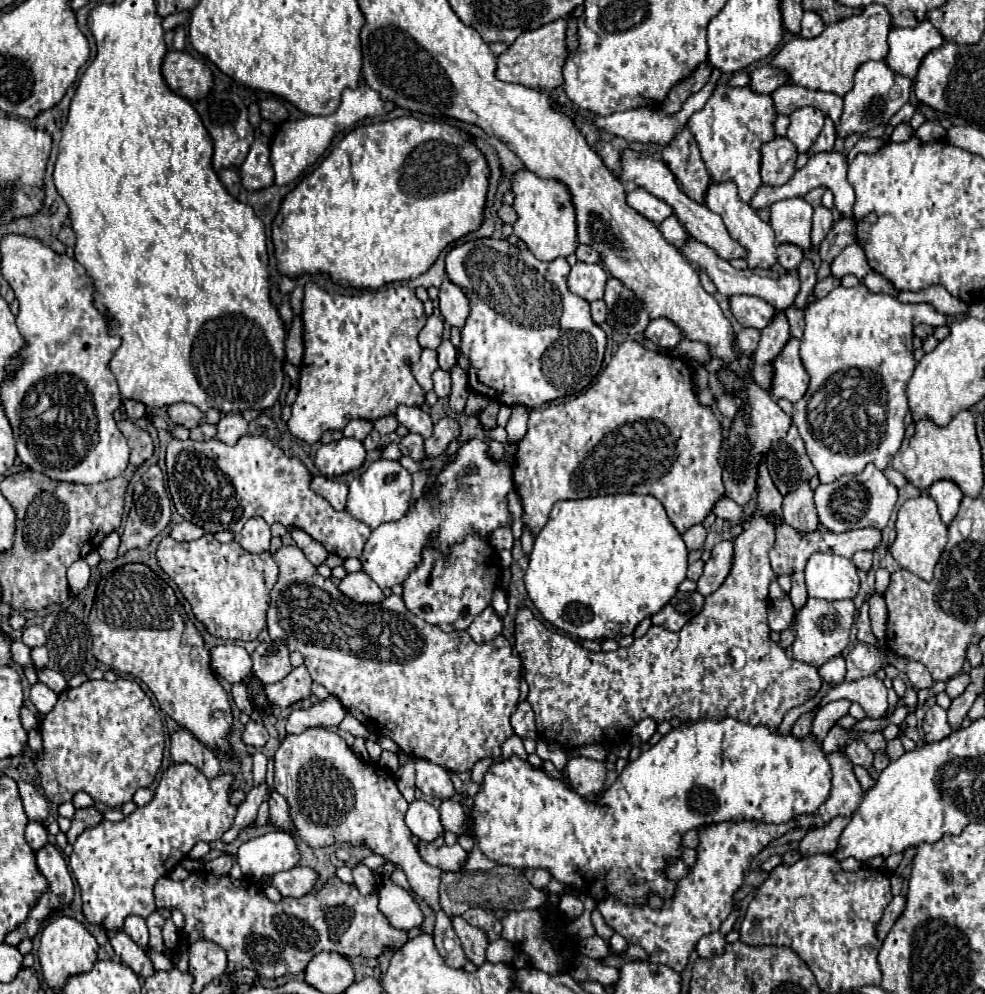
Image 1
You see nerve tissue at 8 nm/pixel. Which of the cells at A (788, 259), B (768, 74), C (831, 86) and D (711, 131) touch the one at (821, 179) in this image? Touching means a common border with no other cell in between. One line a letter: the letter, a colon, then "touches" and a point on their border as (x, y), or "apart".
A: apart
B: apart
C: apart
D: touches (755, 193)

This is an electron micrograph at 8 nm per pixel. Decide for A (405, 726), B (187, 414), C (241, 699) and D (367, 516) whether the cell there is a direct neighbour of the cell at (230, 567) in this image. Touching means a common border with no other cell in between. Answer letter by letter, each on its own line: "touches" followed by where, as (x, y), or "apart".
A: touches (272, 588)
B: apart
C: apart
D: apart

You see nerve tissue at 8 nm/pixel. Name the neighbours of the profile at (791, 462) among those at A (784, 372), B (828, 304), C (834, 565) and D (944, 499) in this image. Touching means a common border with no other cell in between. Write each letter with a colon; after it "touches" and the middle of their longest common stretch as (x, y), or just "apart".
A: apart
B: touches (805, 448)
C: apart
D: apart

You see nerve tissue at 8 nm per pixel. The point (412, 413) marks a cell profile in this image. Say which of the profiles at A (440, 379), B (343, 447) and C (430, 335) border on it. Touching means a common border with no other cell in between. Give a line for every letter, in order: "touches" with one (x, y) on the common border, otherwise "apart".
A: apart
B: apart
C: apart

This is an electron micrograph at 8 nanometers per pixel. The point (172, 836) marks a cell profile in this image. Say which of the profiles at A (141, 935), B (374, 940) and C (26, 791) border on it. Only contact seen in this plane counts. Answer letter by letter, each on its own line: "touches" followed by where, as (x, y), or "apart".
A: touches (129, 915)
B: touches (153, 889)
C: apart

